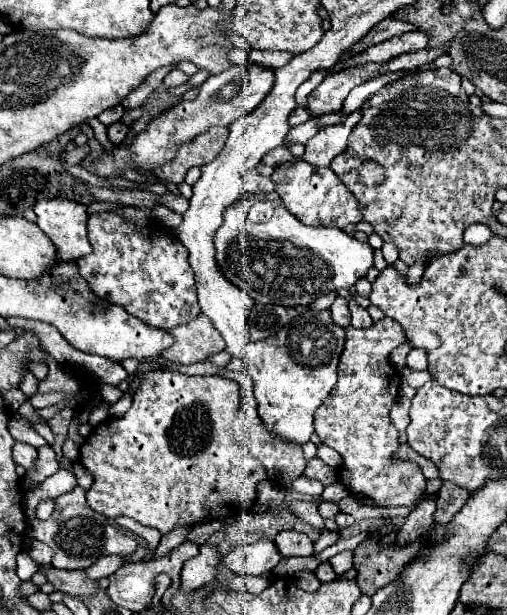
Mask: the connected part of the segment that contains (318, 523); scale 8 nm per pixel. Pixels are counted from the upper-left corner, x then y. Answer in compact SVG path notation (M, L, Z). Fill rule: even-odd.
M293 502L291 504L291 510L297 512L297 516L301 520L305 520L307 524L311 524L315 528L323 528L323 518L319 516L315 504L311 504L311 502Z

